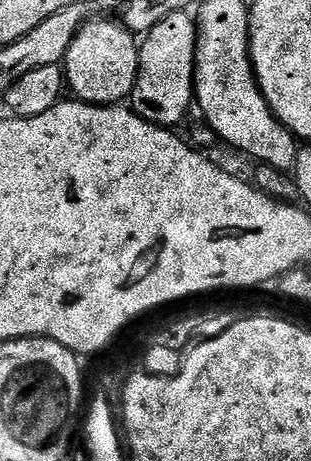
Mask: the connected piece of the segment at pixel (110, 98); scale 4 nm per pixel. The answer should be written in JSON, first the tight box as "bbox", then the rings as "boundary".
{"bbox":[64,18,139,105],"boundary":[[[91,18],[78,29],[68,46],[64,61],[64,80],[75,97],[87,104],[117,105],[134,91],[138,77],[139,41],[126,25],[114,20]]]}

